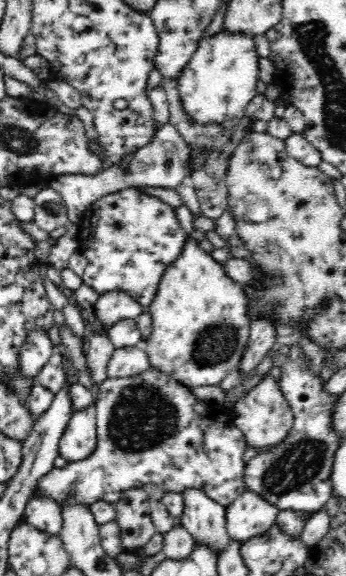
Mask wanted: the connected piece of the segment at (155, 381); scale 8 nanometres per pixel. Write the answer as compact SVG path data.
M149 368L136 375L136 377L120 377L108 378L97 391L95 391L95 418L96 418L96 447L94 451L80 461L67 462L60 468L52 468L46 475L38 479L36 485L31 489L31 497L47 497L52 498L58 505L92 505L96 501L106 501L108 503L117 502L121 493L129 489L142 488L146 483L155 483L167 493L184 493L188 489L201 489L210 498L226 507L230 505L234 499L238 499L241 493L244 493L245 485L243 475L245 465L242 462L242 455L247 449L247 443L243 433L234 425L234 411L226 405L217 405L211 401L201 401L192 396L190 388L184 387L176 383L171 377L165 373L160 373L153 368Z

